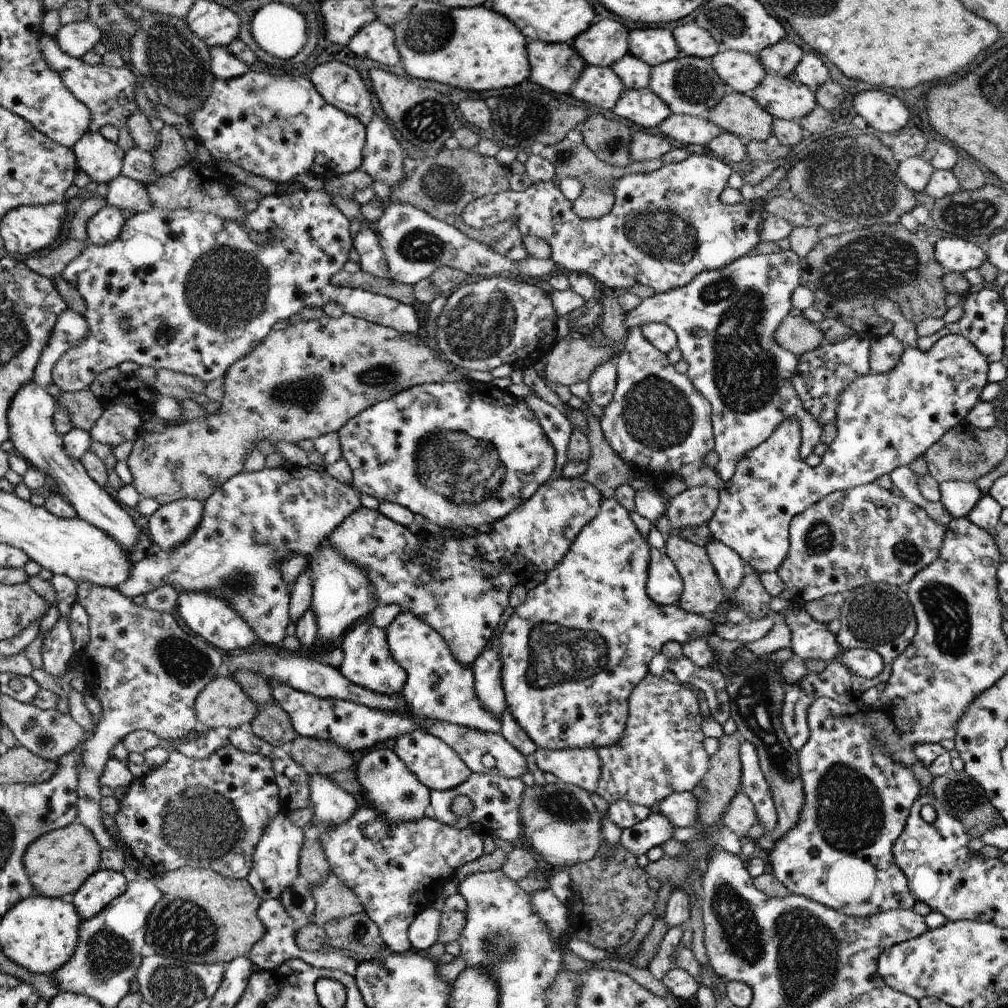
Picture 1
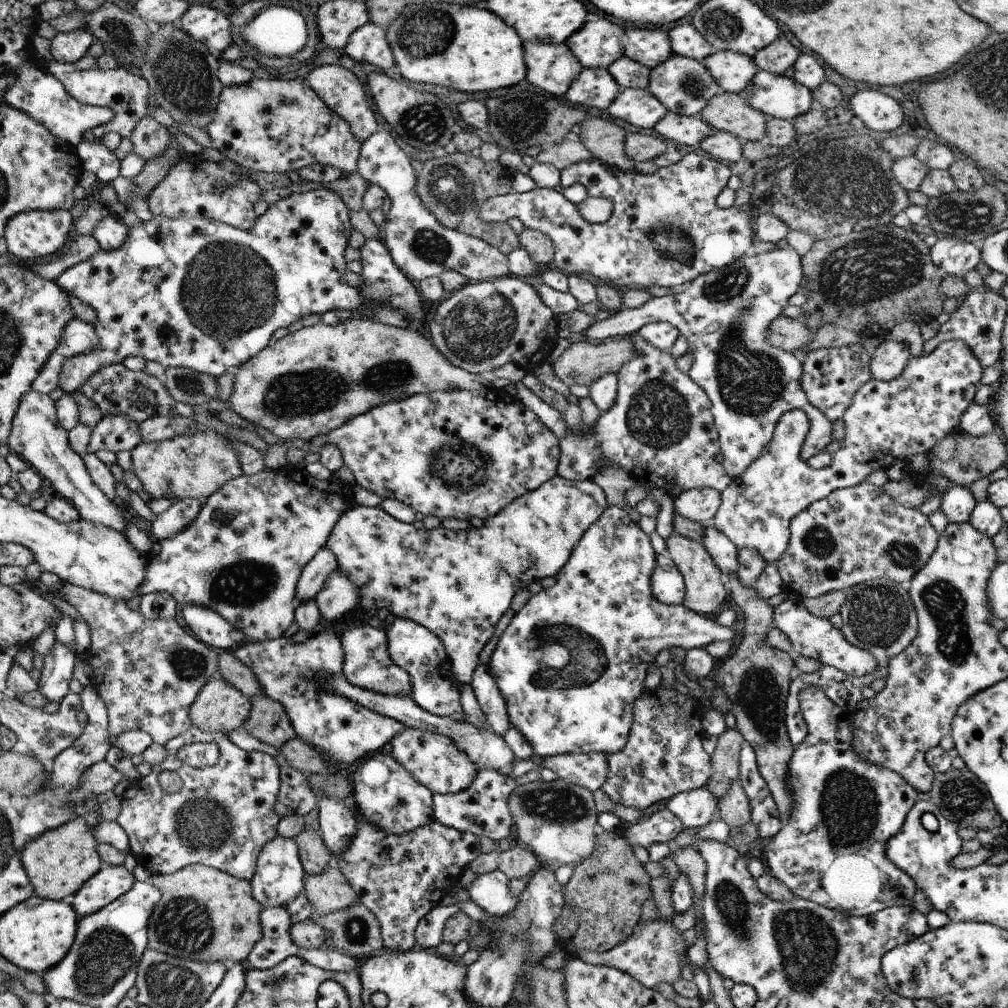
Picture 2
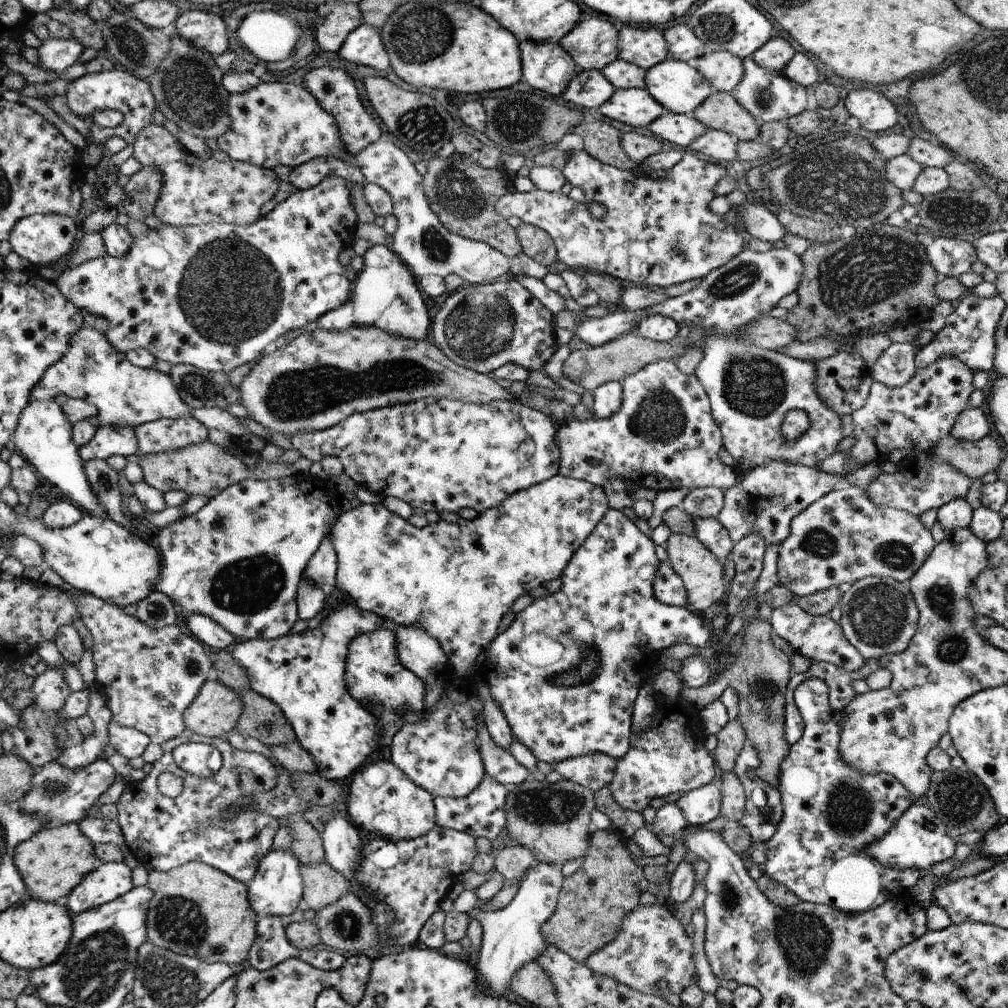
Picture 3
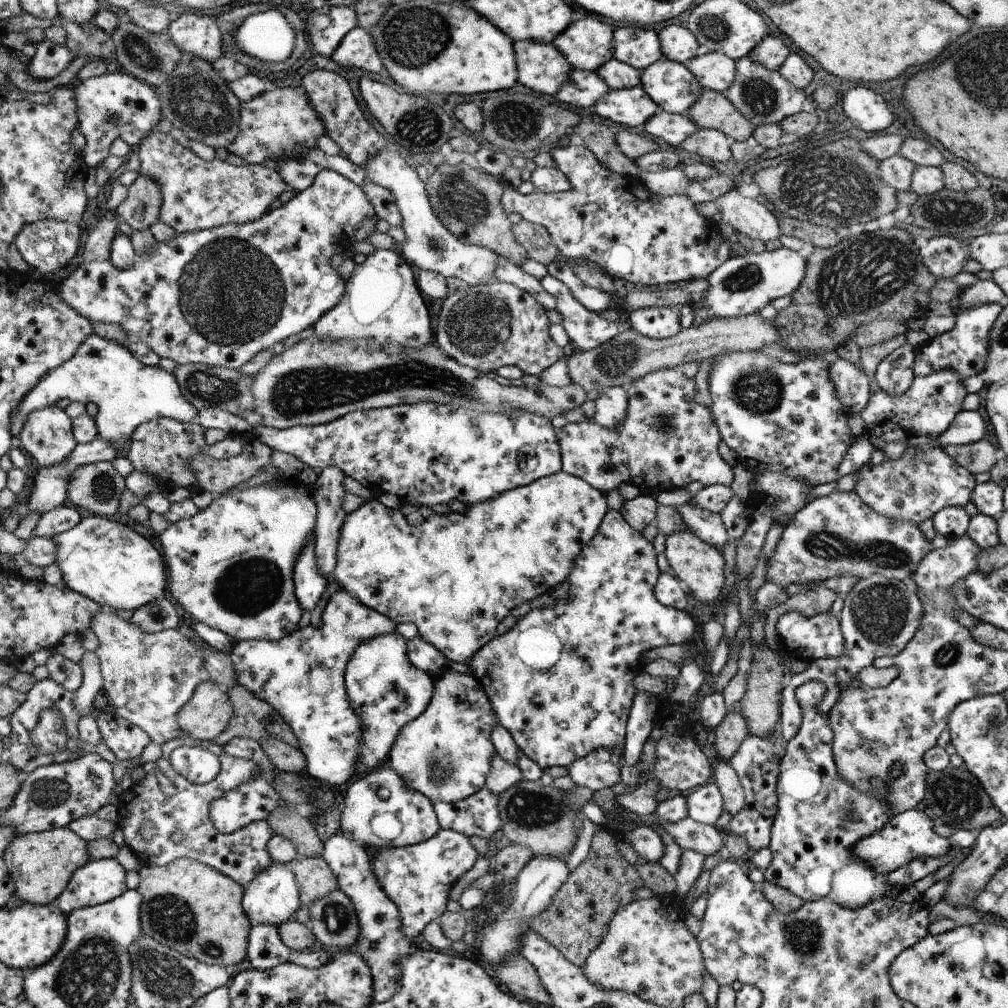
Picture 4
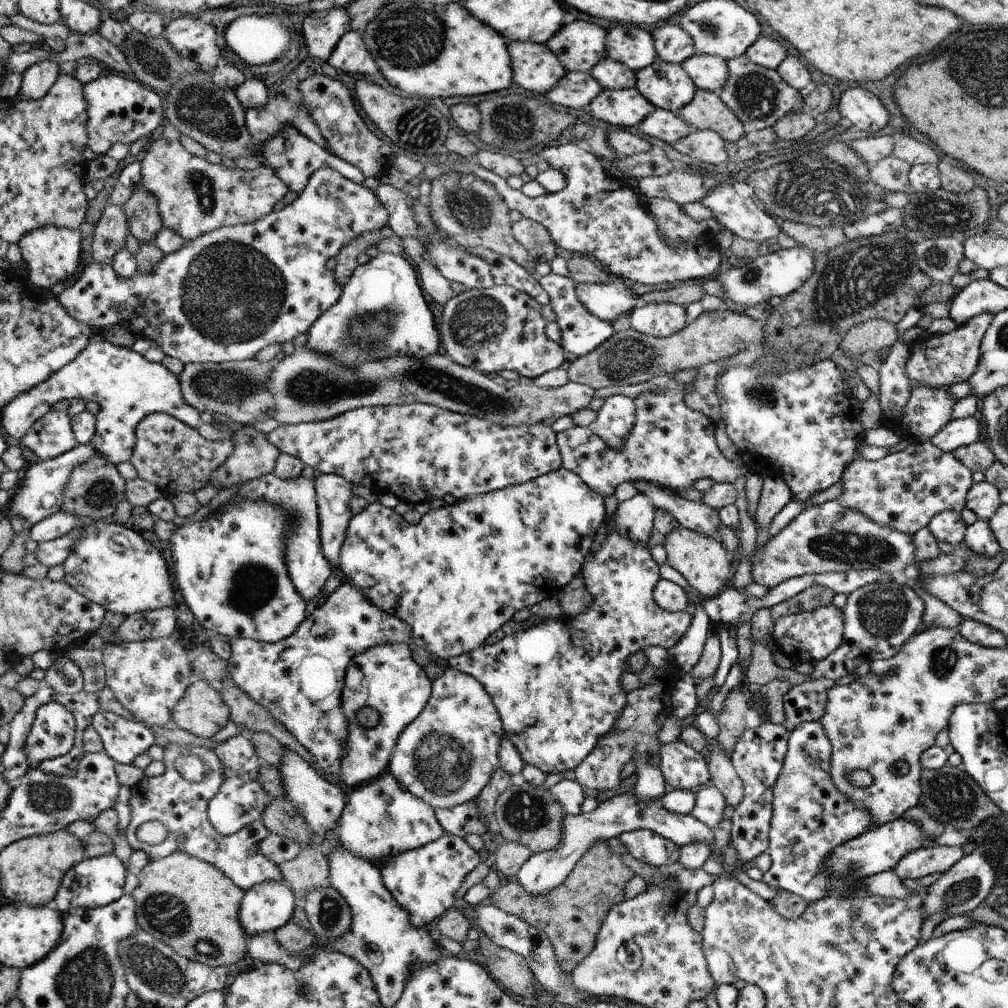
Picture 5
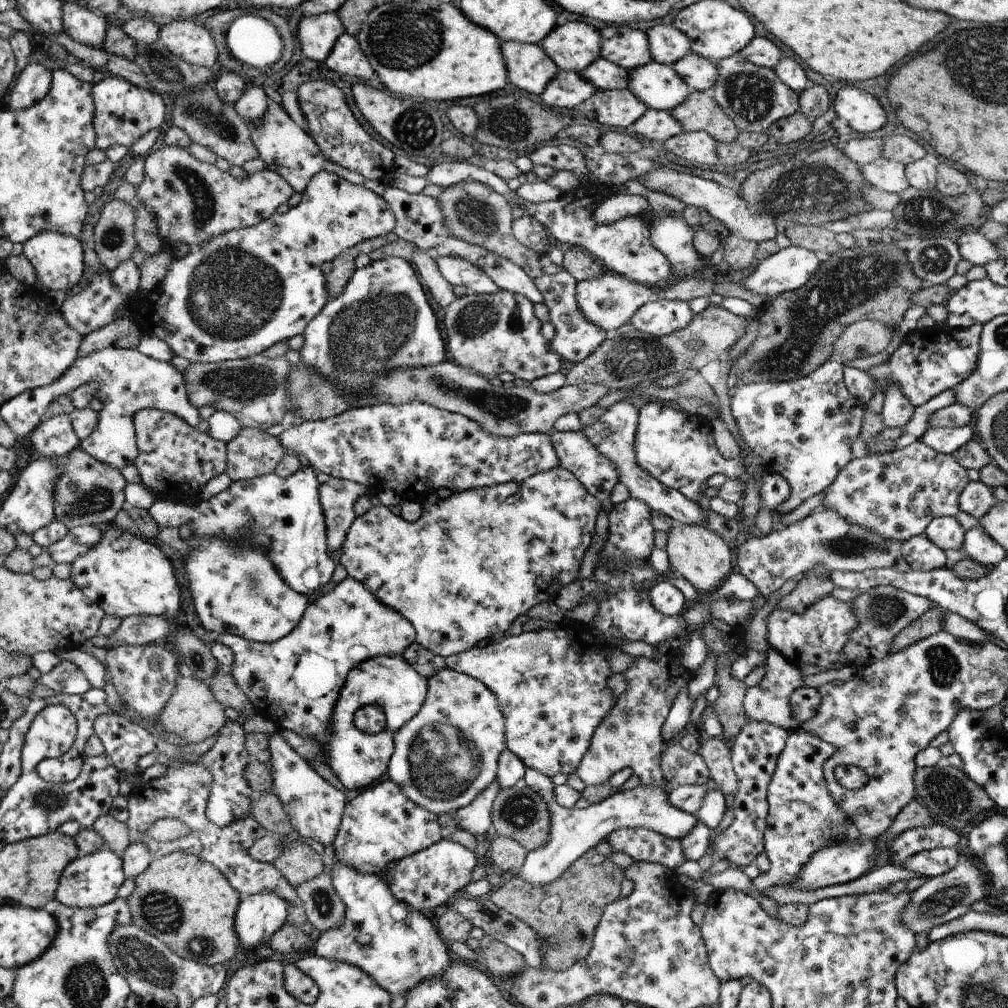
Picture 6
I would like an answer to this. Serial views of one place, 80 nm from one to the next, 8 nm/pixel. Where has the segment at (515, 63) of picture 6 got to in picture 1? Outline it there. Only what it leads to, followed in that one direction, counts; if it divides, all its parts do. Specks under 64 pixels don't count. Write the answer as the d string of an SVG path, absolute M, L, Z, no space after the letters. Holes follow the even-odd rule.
M528 39L528 55L532 69L529 78L538 86L556 94L569 94L586 67L585 61L570 42L546 43Z

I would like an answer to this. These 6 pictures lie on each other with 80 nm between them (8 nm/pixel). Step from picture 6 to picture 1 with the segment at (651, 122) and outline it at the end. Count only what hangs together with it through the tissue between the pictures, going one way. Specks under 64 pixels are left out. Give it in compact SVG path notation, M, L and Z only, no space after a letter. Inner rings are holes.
M671 114L668 119L658 125L658 130L672 140L678 140L684 147L690 144L707 144L721 134L721 128L710 122L705 115L688 116Z

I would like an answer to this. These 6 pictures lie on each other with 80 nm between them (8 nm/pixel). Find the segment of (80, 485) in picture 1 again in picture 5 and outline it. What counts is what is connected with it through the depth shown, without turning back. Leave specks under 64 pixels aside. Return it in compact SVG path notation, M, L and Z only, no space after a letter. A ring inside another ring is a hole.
M53 410L42 416L21 441L42 460L64 455L79 443L73 433L72 417Z

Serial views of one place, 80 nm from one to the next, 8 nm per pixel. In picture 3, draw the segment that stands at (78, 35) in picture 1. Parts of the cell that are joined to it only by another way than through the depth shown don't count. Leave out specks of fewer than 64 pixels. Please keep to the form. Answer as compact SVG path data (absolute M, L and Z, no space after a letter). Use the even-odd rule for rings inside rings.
M51 38L42 41L38 47L38 56L46 71L62 73L68 67L80 62L80 56L84 52L84 46L76 38Z

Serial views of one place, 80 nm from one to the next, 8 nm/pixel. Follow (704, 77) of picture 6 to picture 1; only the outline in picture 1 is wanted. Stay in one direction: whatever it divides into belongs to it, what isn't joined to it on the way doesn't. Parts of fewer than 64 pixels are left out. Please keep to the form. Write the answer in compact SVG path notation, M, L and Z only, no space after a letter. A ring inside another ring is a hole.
M723 49L709 59L728 90L736 93L752 93L767 74L761 59L750 53Z

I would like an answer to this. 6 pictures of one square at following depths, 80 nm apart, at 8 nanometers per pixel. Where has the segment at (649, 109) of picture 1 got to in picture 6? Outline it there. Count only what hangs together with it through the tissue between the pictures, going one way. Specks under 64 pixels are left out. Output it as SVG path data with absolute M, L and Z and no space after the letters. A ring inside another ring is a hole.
M598 89L578 108L588 120L596 120L614 128L629 128L648 110L633 92L626 89Z

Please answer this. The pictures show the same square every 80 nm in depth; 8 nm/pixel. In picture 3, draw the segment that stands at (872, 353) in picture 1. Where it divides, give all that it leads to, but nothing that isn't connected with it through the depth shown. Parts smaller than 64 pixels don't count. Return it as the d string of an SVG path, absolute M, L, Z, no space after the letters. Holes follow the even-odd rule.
M893 343L870 370L871 379L889 388L904 386L916 372L915 354L908 343Z

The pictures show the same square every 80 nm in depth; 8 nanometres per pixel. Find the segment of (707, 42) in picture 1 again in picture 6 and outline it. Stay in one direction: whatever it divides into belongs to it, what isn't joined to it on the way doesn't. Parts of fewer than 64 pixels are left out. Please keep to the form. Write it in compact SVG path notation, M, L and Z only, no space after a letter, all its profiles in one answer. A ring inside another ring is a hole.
M673 24L650 26L645 33L649 40L650 54L660 64L672 66L690 53L691 42L688 36Z

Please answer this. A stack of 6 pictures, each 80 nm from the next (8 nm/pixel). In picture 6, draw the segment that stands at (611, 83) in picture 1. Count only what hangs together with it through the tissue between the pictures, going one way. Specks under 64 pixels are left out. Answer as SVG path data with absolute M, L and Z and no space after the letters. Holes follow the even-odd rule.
M574 71L558 72L558 75L540 95L552 108L577 108L596 92L596 86Z

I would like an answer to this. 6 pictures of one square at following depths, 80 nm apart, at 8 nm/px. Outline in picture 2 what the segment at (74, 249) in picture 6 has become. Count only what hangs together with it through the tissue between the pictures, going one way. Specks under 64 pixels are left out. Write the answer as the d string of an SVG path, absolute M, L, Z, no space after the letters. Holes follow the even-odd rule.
M30 210L14 216L5 229L8 254L28 263L58 252L70 236L72 214L66 210Z

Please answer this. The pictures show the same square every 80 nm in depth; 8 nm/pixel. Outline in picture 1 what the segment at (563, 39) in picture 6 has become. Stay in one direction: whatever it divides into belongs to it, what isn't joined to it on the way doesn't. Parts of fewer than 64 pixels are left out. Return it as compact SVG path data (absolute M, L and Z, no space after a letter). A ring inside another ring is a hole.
M614 18L591 24L570 42L587 65L610 67L628 52L628 30Z

